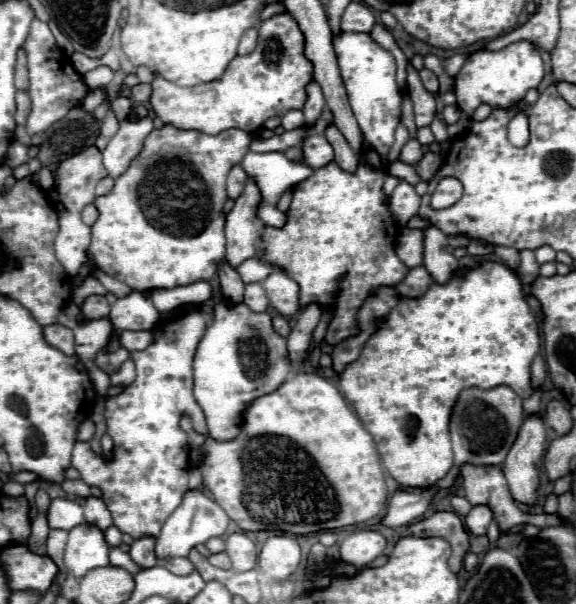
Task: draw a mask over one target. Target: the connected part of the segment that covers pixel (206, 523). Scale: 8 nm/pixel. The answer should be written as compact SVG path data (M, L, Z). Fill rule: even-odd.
M190 489L184 495L182 505L176 509L176 513L172 513L168 517L168 521L164 523L160 537L156 539L156 557L158 559L172 559L172 557L186 557L190 553L192 547L206 543L210 537L222 537L228 529L228 515L224 513L224 509L220 509L220 505L216 505L212 499L208 499L202 489Z

